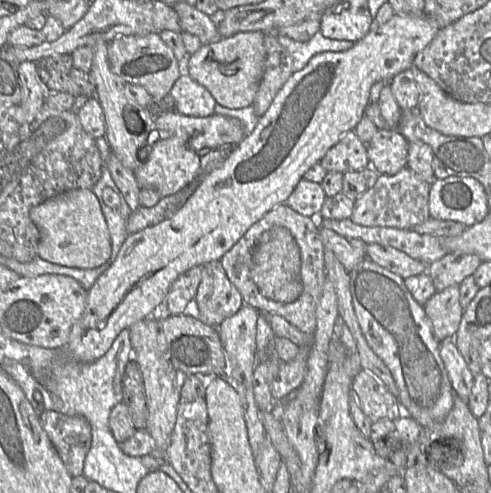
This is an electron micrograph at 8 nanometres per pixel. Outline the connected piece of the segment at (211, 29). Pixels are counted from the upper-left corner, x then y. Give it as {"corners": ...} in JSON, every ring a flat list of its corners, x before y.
{"corners":[[177,2,172,7,178,14,180,32,188,32,197,36,202,45,209,44,220,38,215,18,208,16,194,5,186,2]]}

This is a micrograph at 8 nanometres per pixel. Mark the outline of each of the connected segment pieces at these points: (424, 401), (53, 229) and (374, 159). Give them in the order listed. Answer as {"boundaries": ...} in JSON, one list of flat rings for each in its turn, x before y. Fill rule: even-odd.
{"boundaries":[[[367,257,349,275,359,326,369,347,390,370,403,412,421,428,441,422,453,407,455,392,424,306,412,297,402,277]],[[77,188,59,193,32,207,32,222,40,231,37,255,67,267,96,268,111,256,111,240,100,203,91,189]],[[378,129,366,144,370,167,394,175,407,167,408,140,397,129]]]}

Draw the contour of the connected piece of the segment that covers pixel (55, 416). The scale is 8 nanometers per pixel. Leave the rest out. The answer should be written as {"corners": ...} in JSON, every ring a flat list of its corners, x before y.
{"corners":[[47,410,39,414,39,422,70,476,80,476,92,441,88,420,83,416]]}

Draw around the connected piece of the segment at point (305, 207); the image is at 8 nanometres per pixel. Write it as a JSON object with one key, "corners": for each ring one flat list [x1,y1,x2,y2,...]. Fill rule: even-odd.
{"corners":[[302,178,286,200,286,204,303,216,316,218,326,197,319,183]]}

